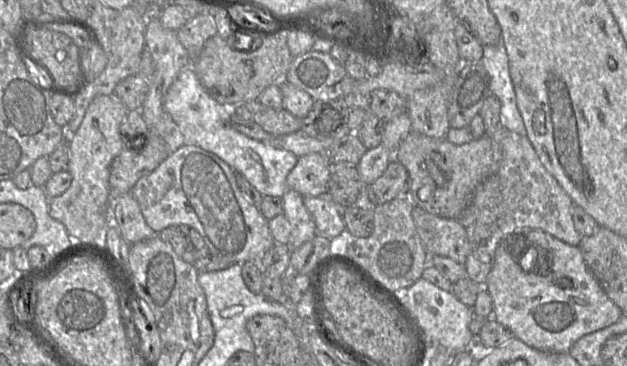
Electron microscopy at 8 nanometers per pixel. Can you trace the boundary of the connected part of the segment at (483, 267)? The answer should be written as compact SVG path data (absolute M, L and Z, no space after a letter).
M502 129L497 138L503 154L501 164L497 172L478 186L468 206L458 218L470 242L470 253L464 268L467 277L480 287L485 284L487 275L493 266L497 247L508 236L519 235L522 231L539 229L571 246L578 246L582 238L574 226L572 218L574 203L571 197L546 170L528 137Z

